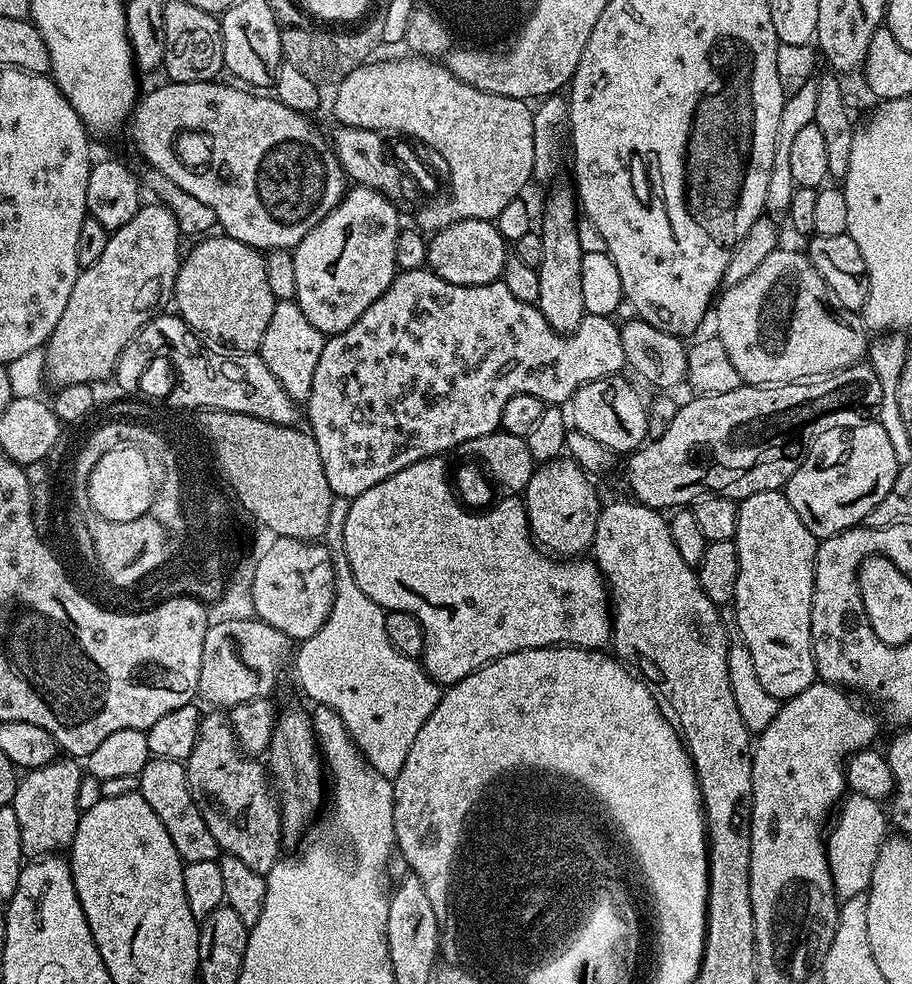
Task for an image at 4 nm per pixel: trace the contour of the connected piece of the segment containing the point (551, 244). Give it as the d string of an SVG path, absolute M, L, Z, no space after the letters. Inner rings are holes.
M553 183L544 200L544 213L538 216L538 231L542 238L542 262L538 274L538 302L536 307L550 322L557 334L571 334L584 321L582 306L582 258L585 249L580 241L581 221L578 216L578 197L571 183Z

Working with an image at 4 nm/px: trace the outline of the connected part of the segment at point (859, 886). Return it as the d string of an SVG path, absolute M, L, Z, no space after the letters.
M852 794L839 805L835 813L834 823L826 836L826 847L837 897L862 896L872 887L874 862L878 862L878 850L884 845L886 833L889 831L887 828L890 828L885 809L883 812L880 808L883 808L881 801Z

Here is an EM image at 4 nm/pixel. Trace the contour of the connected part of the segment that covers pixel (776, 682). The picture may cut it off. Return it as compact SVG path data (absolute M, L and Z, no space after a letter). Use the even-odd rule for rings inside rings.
M752 490L739 501L735 541L740 567L734 601L735 631L742 634L750 650L750 658L754 658L754 674L758 674L758 682L762 682L763 688L769 694L774 694L776 700L783 702L802 694L802 690L806 690L806 686L810 686L817 679L810 634L810 606L814 594L814 566L818 540L810 534L810 530L806 530L802 518L794 514L794 506L790 506L783 491Z

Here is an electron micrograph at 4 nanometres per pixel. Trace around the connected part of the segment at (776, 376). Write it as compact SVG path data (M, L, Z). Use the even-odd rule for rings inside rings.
M777 247L775 252L770 253L762 266L754 270L754 274L742 278L742 282L725 287L714 304L715 335L722 346L726 346L726 354L730 354L730 362L734 362L734 370L738 370L744 384L795 384L831 376L833 372L861 363L868 351L870 332L863 319L855 312L840 314L844 316L828 312L827 306L820 300L831 301L832 291L818 270L814 270L803 251L795 252L792 248L784 247Z

